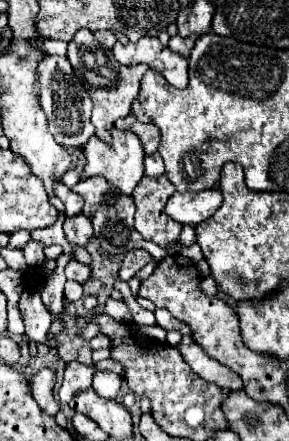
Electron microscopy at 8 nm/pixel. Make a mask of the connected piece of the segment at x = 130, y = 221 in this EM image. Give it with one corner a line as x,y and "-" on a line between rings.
92,176
86,180
80,180
76,186
72,186
74,192
78,192
84,198
84,208
82,214
90,218
90,222
94,224
94,236
98,240
114,240
114,252
118,252
122,248
124,252
130,252
134,248
144,248
148,250
156,262
160,262
166,254
170,254
166,248
156,246
154,242
144,242
142,236
136,232
134,228
134,212
136,212
136,204
132,196
122,194
116,186
110,186
104,178
100,176

